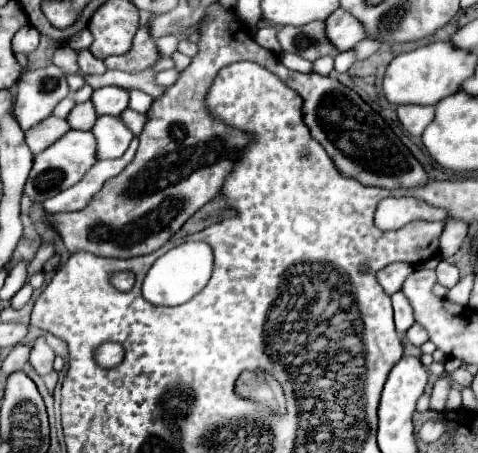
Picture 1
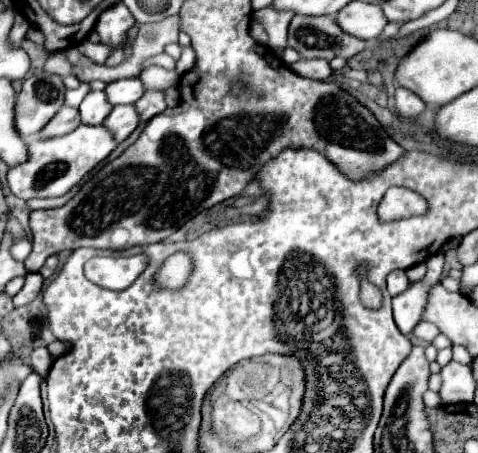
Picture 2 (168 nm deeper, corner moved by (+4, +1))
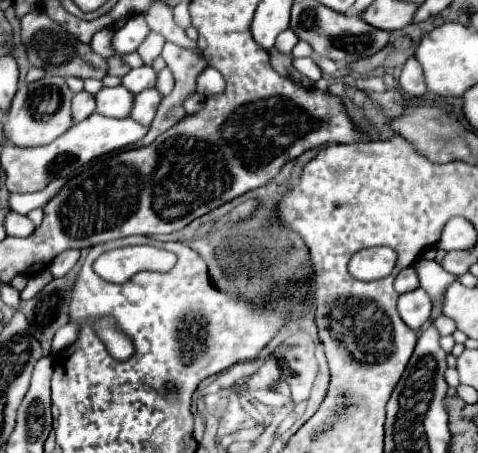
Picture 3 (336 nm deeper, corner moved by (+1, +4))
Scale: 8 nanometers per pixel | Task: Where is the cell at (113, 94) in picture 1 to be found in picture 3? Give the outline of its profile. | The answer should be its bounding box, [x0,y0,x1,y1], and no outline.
[123,65,157,93]

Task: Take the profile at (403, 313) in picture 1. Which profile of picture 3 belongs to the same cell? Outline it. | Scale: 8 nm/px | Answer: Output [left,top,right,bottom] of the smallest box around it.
[399,289,431,331]

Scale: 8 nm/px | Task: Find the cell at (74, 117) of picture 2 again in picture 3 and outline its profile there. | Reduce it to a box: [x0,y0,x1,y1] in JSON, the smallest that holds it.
[73,91,95,123]

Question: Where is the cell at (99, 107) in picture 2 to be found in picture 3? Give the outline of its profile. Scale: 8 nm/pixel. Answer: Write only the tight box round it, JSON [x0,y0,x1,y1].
[95,85,135,117]

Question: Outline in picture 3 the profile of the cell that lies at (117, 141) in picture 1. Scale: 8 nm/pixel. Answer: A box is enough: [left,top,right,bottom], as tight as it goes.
[131,87,161,125]

